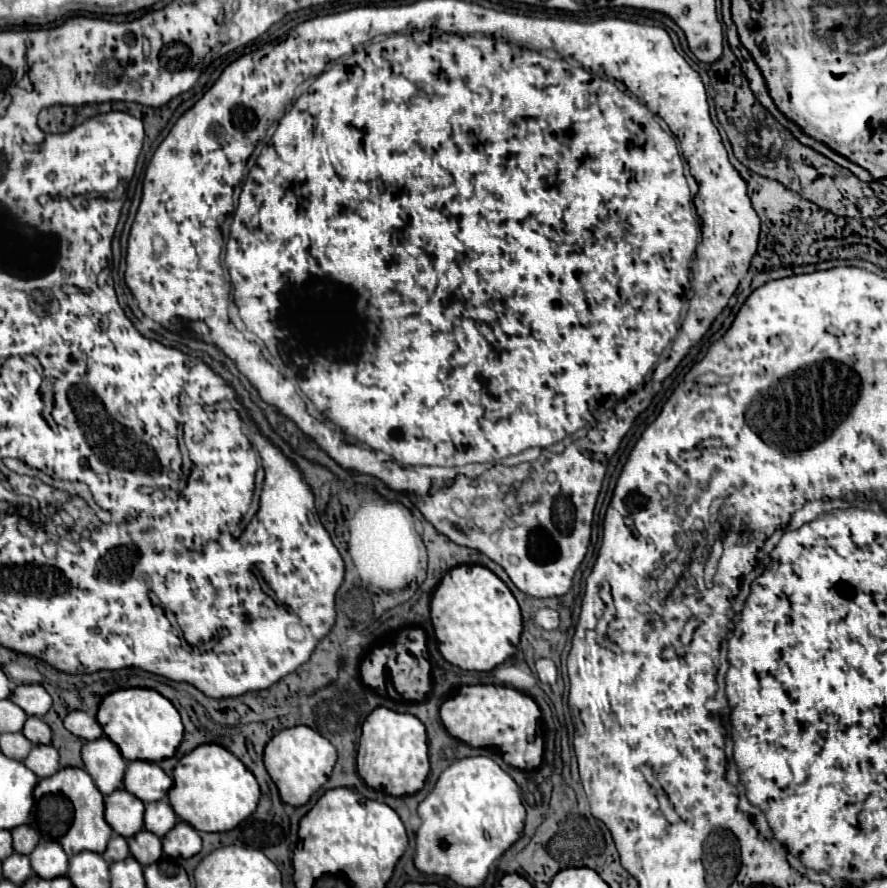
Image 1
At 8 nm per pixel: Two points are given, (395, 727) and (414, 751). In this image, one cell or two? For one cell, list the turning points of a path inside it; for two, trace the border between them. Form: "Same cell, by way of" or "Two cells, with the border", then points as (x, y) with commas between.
Same cell, by way of (399, 751)

